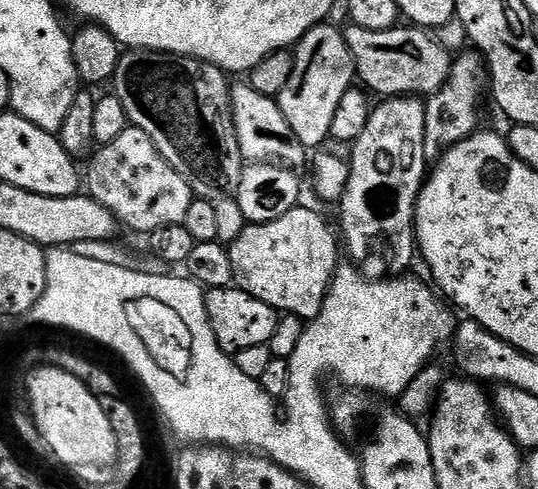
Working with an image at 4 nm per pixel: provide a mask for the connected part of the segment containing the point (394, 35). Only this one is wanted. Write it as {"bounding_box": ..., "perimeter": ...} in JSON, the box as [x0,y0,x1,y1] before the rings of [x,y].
{"bounding_box":[343,24,453,99],"perimeter":[[[398,24],[386,32],[370,32],[353,25],[347,29],[343,31],[344,40],[356,61],[359,81],[364,81],[363,85],[373,95],[384,94],[380,96],[385,99],[427,96],[436,94],[438,88],[442,88],[453,59],[427,29],[413,28],[408,24]]]}

